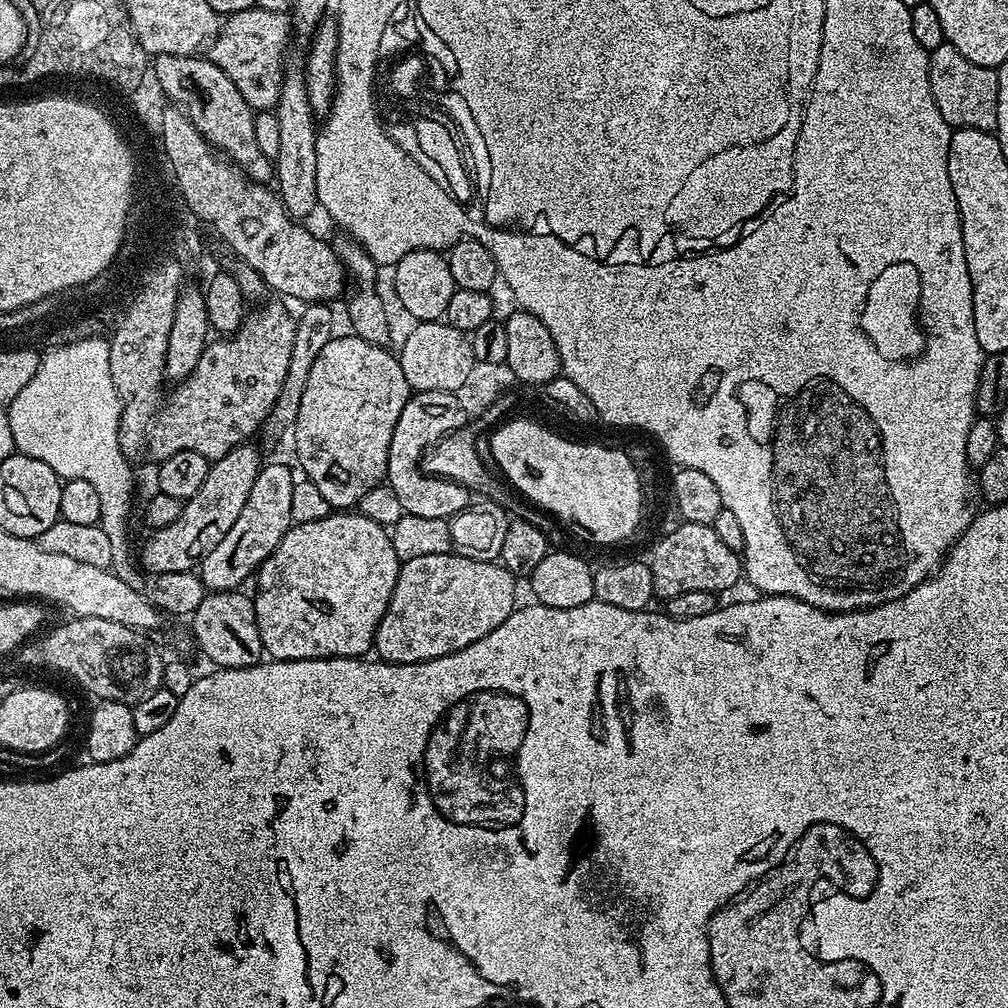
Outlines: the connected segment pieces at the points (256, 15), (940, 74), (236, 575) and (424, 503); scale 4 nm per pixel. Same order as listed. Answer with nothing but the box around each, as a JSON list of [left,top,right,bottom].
[[206,7,290,110],[928,42,998,133],[198,462,296,591],[387,392,470,520]]

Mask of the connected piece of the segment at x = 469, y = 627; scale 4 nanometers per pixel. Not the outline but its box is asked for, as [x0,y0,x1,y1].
[374,552,517,664]

